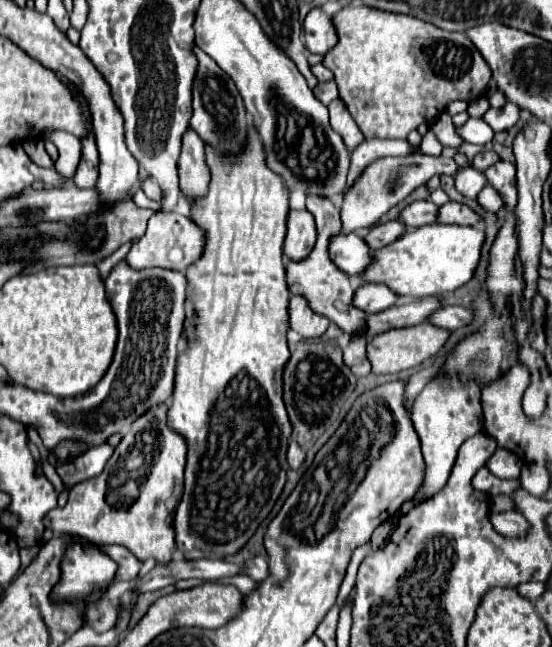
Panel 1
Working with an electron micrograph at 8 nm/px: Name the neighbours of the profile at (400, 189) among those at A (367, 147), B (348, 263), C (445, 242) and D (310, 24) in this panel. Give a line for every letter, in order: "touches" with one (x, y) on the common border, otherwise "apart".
A: touches (374, 160)
B: touches (348, 232)
C: apart
D: apart

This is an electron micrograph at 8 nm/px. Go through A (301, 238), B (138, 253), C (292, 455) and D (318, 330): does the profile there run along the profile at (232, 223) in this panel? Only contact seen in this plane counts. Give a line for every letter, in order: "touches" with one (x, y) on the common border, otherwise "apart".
A: touches (285, 234)
B: touches (204, 243)
C: touches (285, 454)
D: touches (287, 312)

